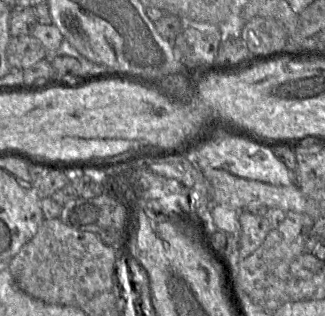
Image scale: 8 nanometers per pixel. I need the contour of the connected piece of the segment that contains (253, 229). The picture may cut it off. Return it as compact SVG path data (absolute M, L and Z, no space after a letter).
M239 210L238 220L241 225L237 257L245 259L252 254L265 240L271 226L265 217Z

